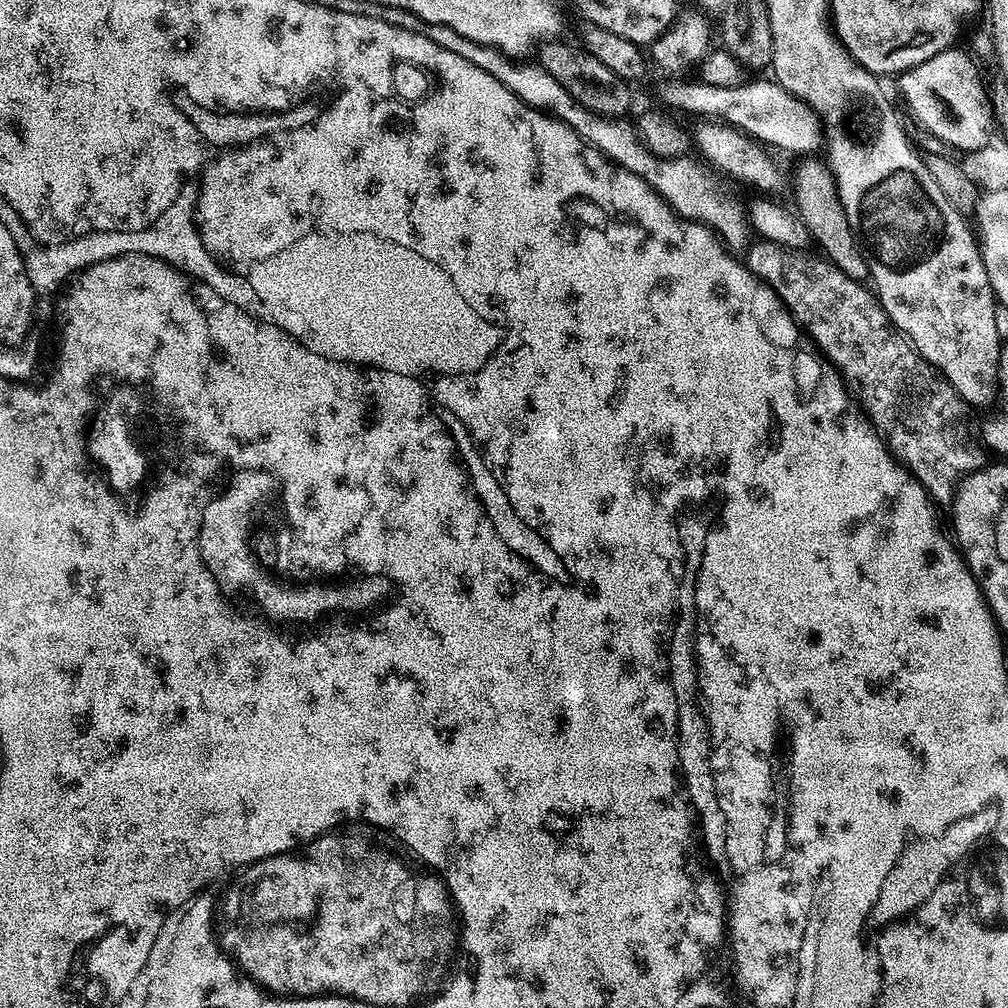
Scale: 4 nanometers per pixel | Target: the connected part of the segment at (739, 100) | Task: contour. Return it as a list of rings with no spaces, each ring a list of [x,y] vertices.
[[[767,78],[768,80],[756,80],[753,79],[742,85],[734,86],[714,86],[713,84],[706,84],[703,82],[695,82],[696,84],[668,84],[664,89],[661,90],[660,96],[669,104],[672,108],[678,108],[682,112],[693,112],[694,115],[700,116],[696,118],[715,118],[717,121],[723,122],[725,124],[731,124],[732,127],[740,129],[741,132],[747,134],[747,136],[753,136],[755,140],[759,140],[761,144],[767,146],[769,149],[777,150],[776,148],[781,148],[784,152],[808,152],[804,154],[812,154],[816,147],[821,147],[822,144],[822,125],[820,123],[820,117],[816,115],[808,104],[799,100],[794,94],[790,94],[783,88],[780,84],[776,83],[775,79]]]

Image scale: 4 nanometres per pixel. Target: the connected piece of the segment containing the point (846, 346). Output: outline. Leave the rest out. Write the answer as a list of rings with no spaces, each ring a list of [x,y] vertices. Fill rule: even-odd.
[[[757,239],[749,243],[746,263],[759,280],[763,280],[776,291],[793,320],[802,326],[807,339],[809,336],[817,344],[815,347],[819,355],[839,372],[849,393],[854,398],[856,395],[855,403],[868,417],[868,421],[876,427],[876,432],[883,438],[892,455],[928,491],[932,503],[937,506],[951,505],[961,481],[971,472],[977,472],[985,467],[985,449],[964,444],[966,405],[962,397],[948,394],[944,400],[944,416],[940,416],[940,388],[948,388],[947,378],[934,365],[926,362],[926,358],[918,354],[918,350],[908,338],[892,325],[892,319],[886,314],[875,291],[868,289],[867,292],[861,281],[842,274],[838,266],[834,266],[815,251],[787,248],[769,240]]]

